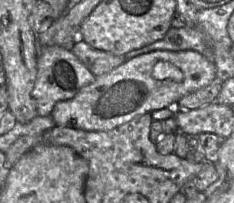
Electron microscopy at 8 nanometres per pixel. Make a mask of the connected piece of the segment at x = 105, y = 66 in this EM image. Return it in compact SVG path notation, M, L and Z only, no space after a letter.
M79 38L70 50L95 77L110 72L126 61L125 56L94 49Z

